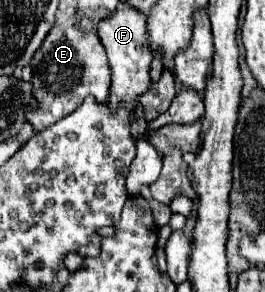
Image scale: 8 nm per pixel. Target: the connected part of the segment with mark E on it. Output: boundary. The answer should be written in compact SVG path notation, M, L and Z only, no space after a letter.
M68 20L64 24L54 24L50 36L42 42L38 52L32 58L34 68L34 94L38 98L38 108L28 112L28 122L34 126L36 132L42 132L50 124L62 120L64 116L72 114L86 96L94 96L98 104L108 100L110 90L110 68L108 58L104 56L104 46L96 32L84 34L78 30L76 20Z

